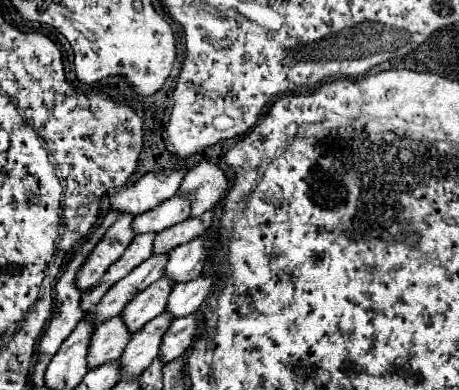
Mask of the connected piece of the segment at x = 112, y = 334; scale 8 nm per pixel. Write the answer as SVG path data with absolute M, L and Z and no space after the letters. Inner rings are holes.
M110 317L110 321L102 321L102 325L96 327L88 351L88 367L94 369L106 361L112 361L122 355L122 349L126 347L126 341L130 341L130 333L126 329L126 323L118 317Z

